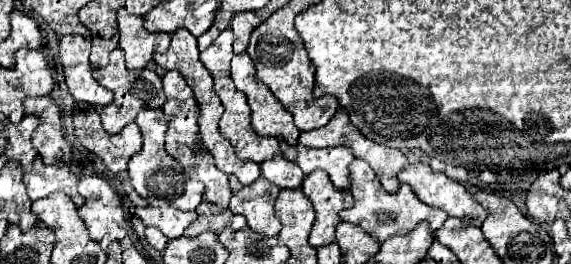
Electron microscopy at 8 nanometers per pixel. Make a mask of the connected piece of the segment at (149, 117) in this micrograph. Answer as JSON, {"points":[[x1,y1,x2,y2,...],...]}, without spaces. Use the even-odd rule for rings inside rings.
{"points":[[160,108,156,110,144,110,136,116,136,126,140,128,144,136,142,150,130,158,128,162,128,174,132,180,132,186,140,196,148,200,148,204,170,204,178,210,196,210,198,204,204,198,204,184,190,178,180,164,166,152,164,148,164,132,166,132,166,118],[178,166,178,168,176,168]]}

